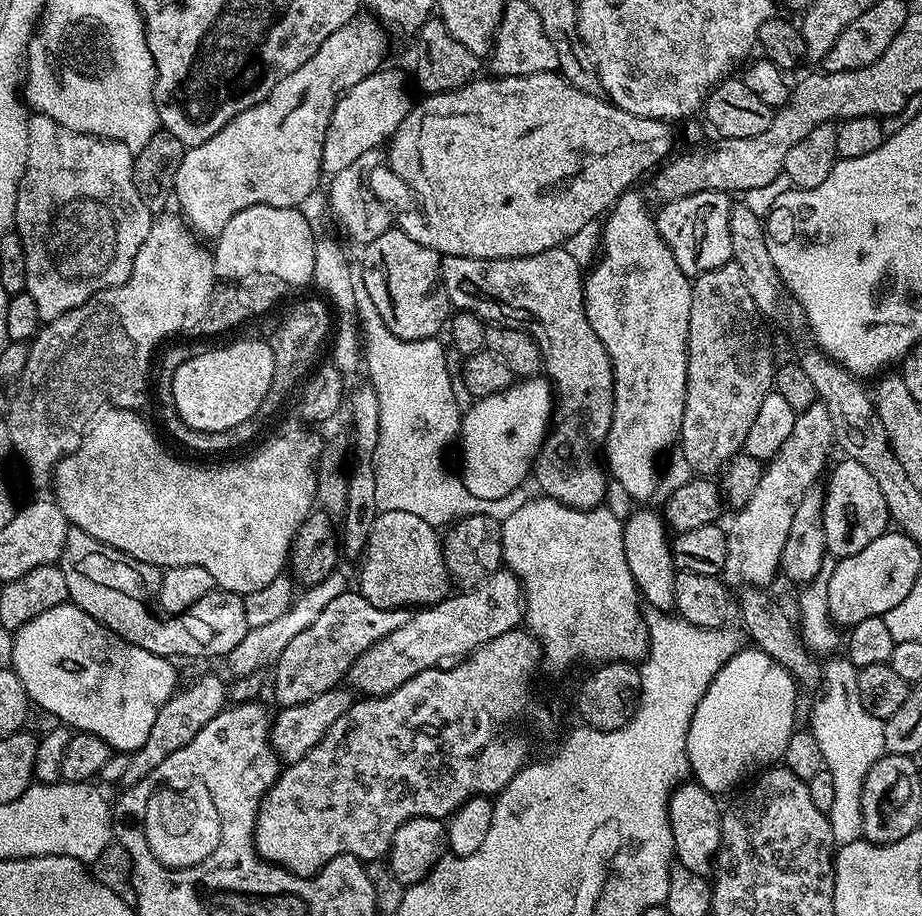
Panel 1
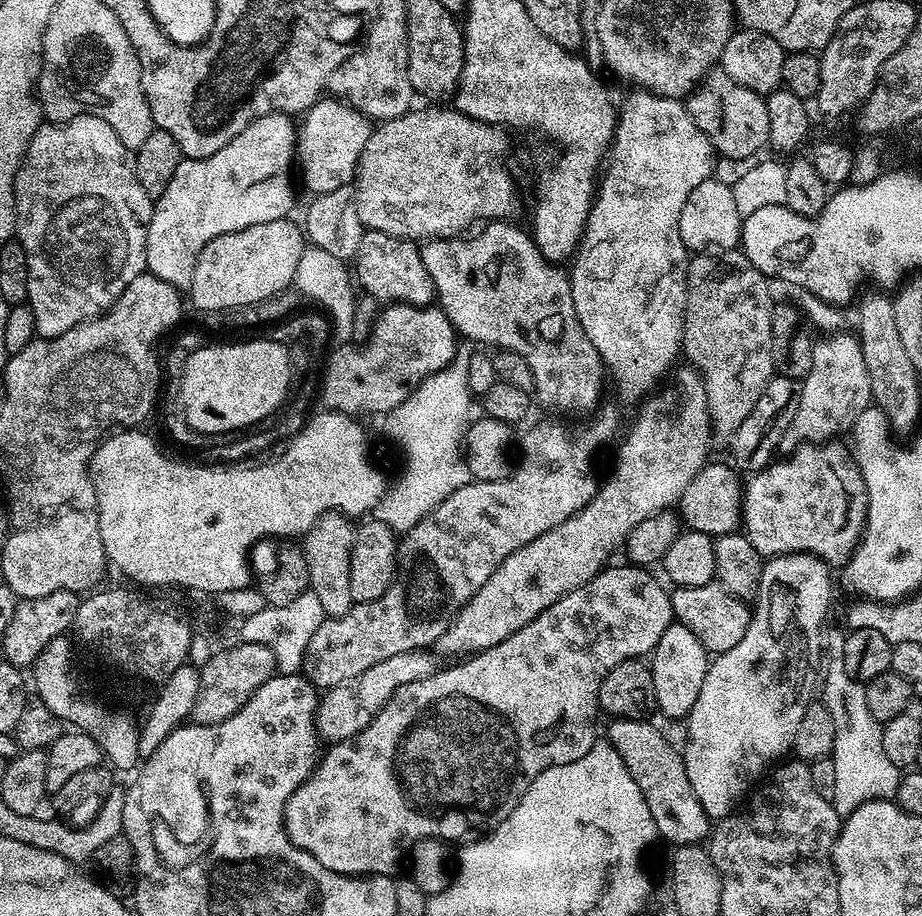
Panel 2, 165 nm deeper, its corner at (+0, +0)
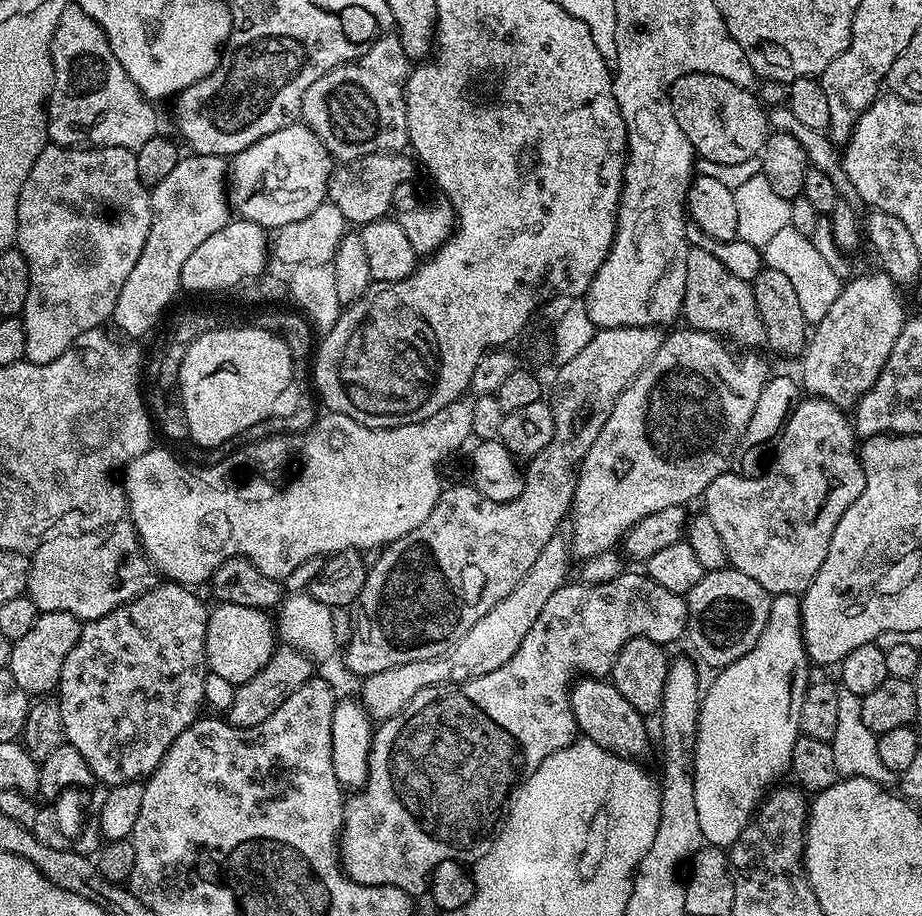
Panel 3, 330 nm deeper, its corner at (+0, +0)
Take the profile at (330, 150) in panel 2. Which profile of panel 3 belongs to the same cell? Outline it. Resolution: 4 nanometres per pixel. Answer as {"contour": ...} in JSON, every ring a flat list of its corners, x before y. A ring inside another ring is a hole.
{"contour":[[293,122,258,138,258,142,231,157,226,191,239,219,254,222,265,230,278,230,306,218,306,214,327,201,328,179,333,171,332,156,322,146,318,134,303,122]]}

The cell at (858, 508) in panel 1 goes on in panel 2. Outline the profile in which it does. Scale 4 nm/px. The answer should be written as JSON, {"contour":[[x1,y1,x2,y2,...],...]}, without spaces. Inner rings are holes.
{"contour":[[833,438,800,444,793,452,787,453,783,458,773,459,768,467,747,477,743,485,742,531,760,556,771,558,795,552,809,552,829,566,843,566,852,557,860,542,860,535,864,533,868,491,852,456,851,447,847,443,839,444,840,442]]}

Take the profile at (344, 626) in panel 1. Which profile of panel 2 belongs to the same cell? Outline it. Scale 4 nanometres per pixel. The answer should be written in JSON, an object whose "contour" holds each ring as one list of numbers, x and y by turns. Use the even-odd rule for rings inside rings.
{"contour":[[606,404,597,407,591,419,584,422,589,422,589,424,584,424,581,428,570,428,568,425,563,424,563,422,566,422,560,418,548,418,552,420,544,420,541,424,534,425,525,434,524,441,520,444,521,450,524,451,524,457,521,458,520,465,517,468,515,465,514,471,507,478,504,480,472,480,460,489,454,490,441,505,435,506,434,510,426,514,417,525,414,525,408,532,403,533,402,567,399,569,398,575,393,579,390,587,378,598,374,598,370,602,366,602,365,604,353,603,350,614,325,618,322,626,318,626,318,630,314,630,314,638,310,638,310,646,306,646,302,675,317,690,327,690,339,684,350,682,354,678,358,678,358,674,362,674,362,670,370,670,370,666,374,666,386,658,394,658,394,654,406,654,407,652,419,652,421,650,431,649,435,645,436,640,442,638,445,630,452,625,452,621,456,619,457,614,462,610,462,606,466,606,466,602,470,602,470,598,474,594,478,594,478,590,482,590,482,586,486,586,486,582,490,576,498,570,498,566,505,558,510,554,514,554,514,550,522,550,522,546,526,546,526,542,534,542,534,538,538,538,542,533,549,532,554,526,566,522,566,518,570,518,578,510,582,510,592,501,598,487,598,476,596,480,596,472,592,469,592,455,599,450,600,444,606,443,615,434,616,427,620,424,619,410,612,404]]}

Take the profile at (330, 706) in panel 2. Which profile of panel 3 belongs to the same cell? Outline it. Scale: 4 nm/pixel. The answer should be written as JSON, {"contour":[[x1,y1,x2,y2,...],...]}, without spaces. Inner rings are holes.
{"contour":[[557,534,542,546,542,554,538,554,538,562,526,570,526,578,498,602,498,606,490,606,450,650,434,658,418,658,418,662,406,662,402,666,394,666,390,670,382,670,378,674,363,677,358,693,365,712,373,721,383,722,394,718,418,694,418,690,433,688,439,684,460,684,463,680,473,680,482,674,490,674,490,670,498,670,498,666,506,666,510,658,514,658,514,650,522,646,522,638,530,634,538,614,546,607,546,602,569,579,568,560,570,561,570,540,567,535]]}

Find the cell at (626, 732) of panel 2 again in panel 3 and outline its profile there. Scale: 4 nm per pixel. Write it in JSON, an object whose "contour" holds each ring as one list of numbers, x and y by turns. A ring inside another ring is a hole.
{"contour":[[577,679,575,683,573,683,571,694,576,727,579,735,583,737,583,739,602,746,608,752,629,758,640,758,640,755,647,750,648,728,644,725,645,717,638,710,634,710,634,706,630,706,630,702,626,702,626,698,622,698,622,694,618,694,618,690,607,679]]}

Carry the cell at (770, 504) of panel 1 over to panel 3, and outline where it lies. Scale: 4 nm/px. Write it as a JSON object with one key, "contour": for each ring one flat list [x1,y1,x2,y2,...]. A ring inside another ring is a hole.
{"contour":[[879,270,865,276,853,275,841,287,834,304,811,329,799,361,799,379,808,396,820,396,848,410,878,382,878,374,886,366,886,358,890,358,890,350,894,350,894,342,898,342,898,334,904,329,906,311,900,292,898,285]]}

